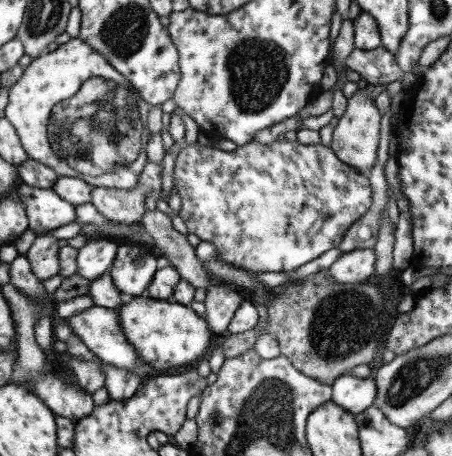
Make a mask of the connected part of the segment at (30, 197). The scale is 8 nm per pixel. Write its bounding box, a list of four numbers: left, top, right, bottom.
[17,182,79,236]

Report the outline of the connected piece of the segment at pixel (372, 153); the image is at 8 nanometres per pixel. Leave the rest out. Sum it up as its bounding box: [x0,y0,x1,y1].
[330,88,380,172]

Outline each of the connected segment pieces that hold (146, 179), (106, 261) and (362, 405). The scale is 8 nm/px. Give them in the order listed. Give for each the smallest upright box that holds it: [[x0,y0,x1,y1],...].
[[92,160,164,224],[77,236,119,281],[329,374,375,414]]

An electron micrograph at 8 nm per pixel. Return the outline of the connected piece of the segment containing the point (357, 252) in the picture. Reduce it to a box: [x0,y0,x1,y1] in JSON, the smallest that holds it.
[327,249,375,284]

